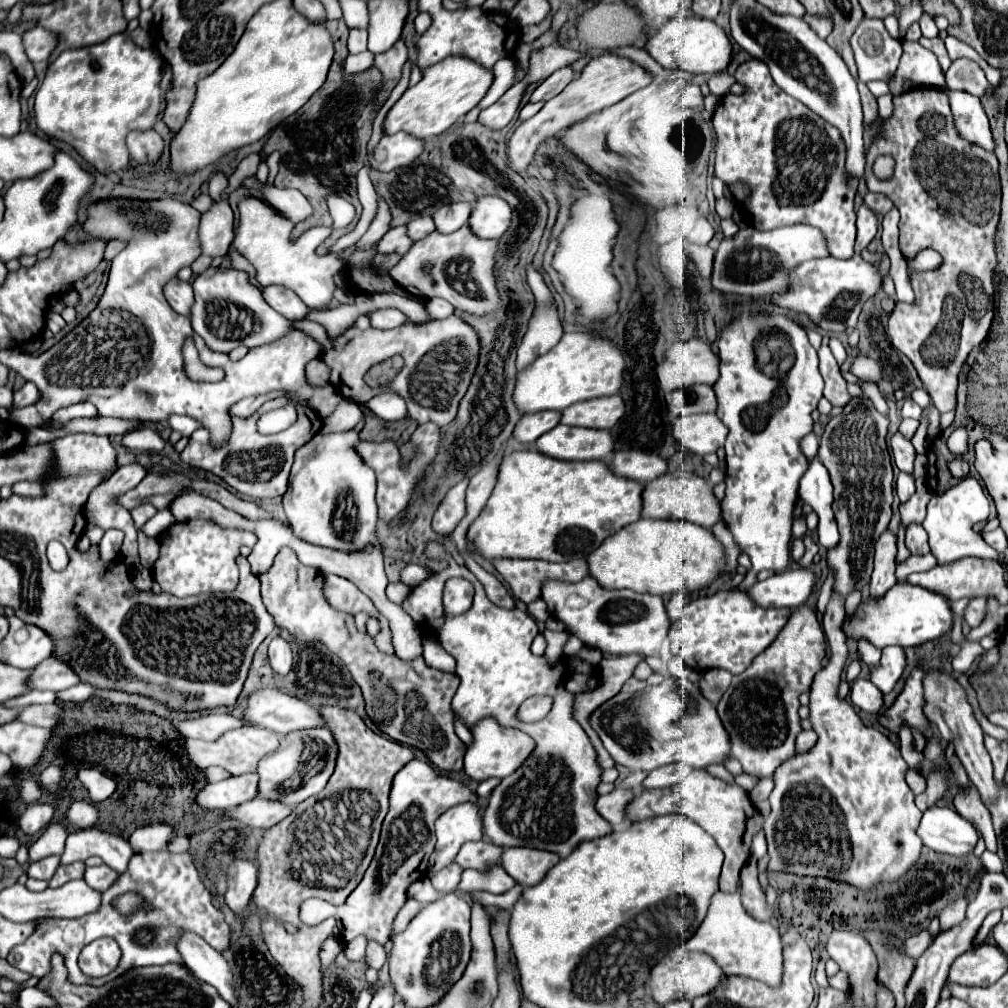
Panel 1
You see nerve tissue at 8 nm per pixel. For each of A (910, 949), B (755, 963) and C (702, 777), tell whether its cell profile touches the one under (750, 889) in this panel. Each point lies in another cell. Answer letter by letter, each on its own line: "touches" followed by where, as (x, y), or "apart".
A: apart
B: touches (749, 913)
C: touches (740, 874)

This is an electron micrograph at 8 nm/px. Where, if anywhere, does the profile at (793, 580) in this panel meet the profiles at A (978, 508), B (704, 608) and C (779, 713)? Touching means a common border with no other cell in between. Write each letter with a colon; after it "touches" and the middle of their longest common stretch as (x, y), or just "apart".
A: apart
B: touches (764, 606)
C: touches (801, 605)

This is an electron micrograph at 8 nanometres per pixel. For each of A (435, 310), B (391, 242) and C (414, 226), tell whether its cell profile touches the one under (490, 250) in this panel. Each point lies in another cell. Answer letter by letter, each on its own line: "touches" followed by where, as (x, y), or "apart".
A: touches (444, 301)
B: touches (408, 250)
C: touches (425, 236)

